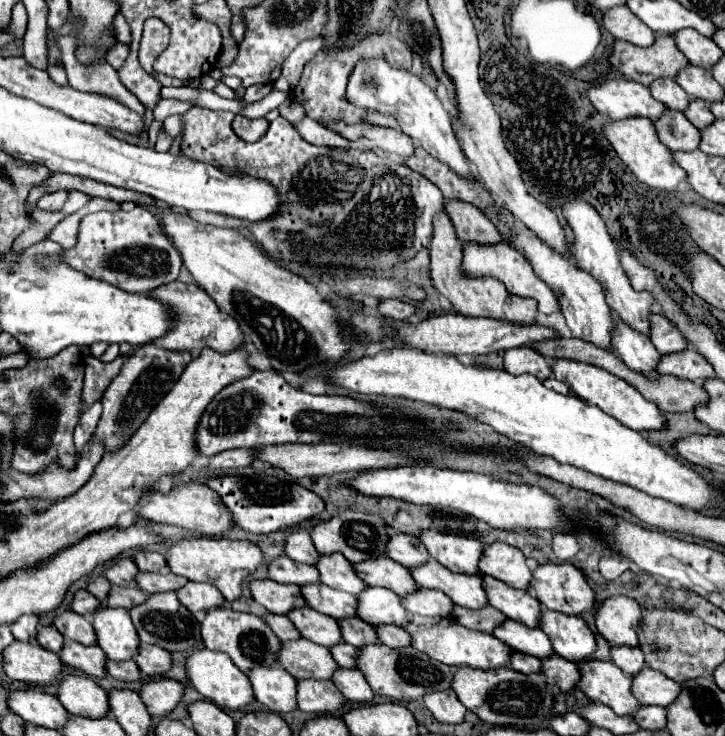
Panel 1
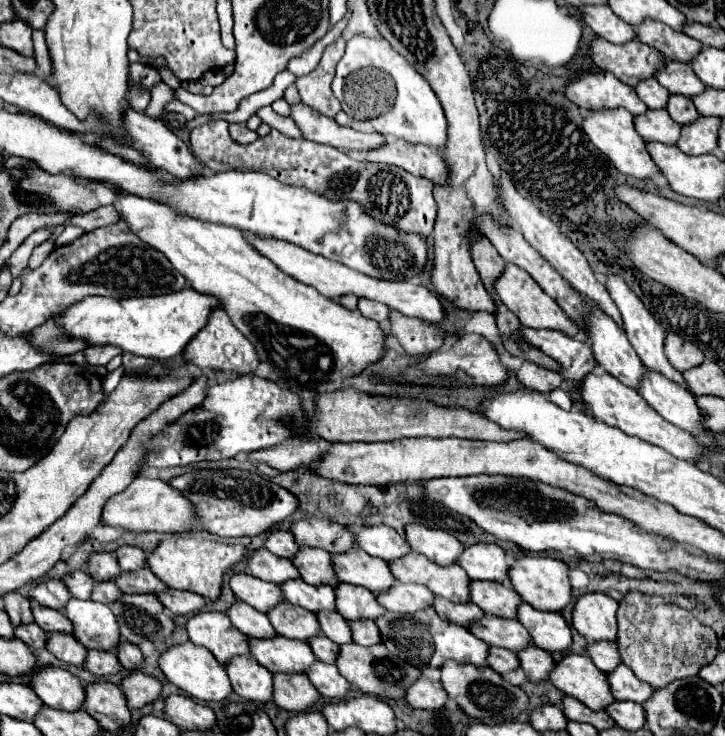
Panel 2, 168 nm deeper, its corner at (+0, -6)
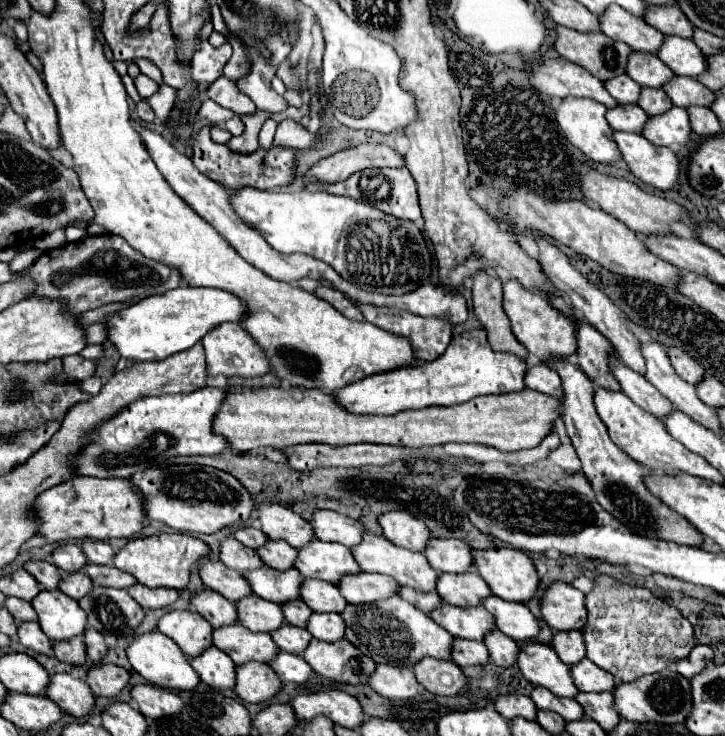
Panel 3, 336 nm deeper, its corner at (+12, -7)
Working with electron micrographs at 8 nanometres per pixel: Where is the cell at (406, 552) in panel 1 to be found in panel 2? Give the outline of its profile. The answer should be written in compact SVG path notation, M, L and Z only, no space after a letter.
M386 525L366 527L364 531L360 531L356 535L356 545L360 549L364 549L368 555L380 557L388 563L392 563L392 559L400 559L400 557L404 557L404 553L412 551L408 547L406 539L400 537L394 529L390 529Z

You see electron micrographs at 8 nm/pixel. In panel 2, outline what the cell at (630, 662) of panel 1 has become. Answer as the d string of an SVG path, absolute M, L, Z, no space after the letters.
M598 641L598 643L590 643L588 645L588 655L592 657L592 661L596 663L596 667L604 673L614 671L622 659L620 659L620 651L616 647L616 643L610 641Z

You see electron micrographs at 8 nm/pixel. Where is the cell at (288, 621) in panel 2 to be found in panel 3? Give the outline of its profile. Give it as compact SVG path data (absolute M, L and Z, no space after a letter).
M246 596L236 602L236 614L244 628L252 632L272 632L284 624L282 608L258 596Z

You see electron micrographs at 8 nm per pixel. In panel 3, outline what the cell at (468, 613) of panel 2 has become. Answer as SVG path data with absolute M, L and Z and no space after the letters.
M400 586L400 592L398 592L400 598L408 600L410 604L414 604L418 610L430 614L440 602L440 596L436 594L436 590L432 592L420 592L420 590L414 590L414 588L408 588L408 586Z

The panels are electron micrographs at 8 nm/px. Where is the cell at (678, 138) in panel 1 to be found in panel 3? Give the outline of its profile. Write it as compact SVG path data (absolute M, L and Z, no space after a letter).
M626 104L626 106L616 106L606 112L606 120L614 130L624 130L624 132L642 132L648 114L638 106L638 104Z

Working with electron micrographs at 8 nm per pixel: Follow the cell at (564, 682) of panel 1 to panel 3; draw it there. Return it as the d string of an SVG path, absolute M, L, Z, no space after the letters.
M492 630L492 632L484 634L484 644L490 652L490 662L494 662L496 666L508 668L508 666L516 664L518 644L510 636L504 636L500 630Z

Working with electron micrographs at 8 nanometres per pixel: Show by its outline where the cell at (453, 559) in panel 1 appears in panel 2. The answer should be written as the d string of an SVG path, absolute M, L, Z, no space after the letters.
M420 523L406 525L406 539L412 545L412 551L426 555L442 567L456 565L460 551L464 551L464 545L454 535Z

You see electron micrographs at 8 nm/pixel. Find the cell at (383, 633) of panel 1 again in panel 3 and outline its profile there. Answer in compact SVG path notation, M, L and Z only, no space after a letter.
M312 614L308 618L308 628L306 628L314 638L334 642L344 638L344 622L338 614Z

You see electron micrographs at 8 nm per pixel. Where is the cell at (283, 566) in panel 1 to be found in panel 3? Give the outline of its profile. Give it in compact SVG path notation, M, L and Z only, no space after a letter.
M228 536L220 542L220 562L232 570L238 570L238 572L246 572L246 570L264 566L260 562L260 556L252 548L240 544L232 536Z

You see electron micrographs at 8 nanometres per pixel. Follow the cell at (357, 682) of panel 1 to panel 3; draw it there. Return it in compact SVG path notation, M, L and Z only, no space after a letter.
M278 652L268 666L276 672L276 676L284 682L284 684L306 684L314 672L308 664L304 664L304 660L296 654L288 654L288 652Z

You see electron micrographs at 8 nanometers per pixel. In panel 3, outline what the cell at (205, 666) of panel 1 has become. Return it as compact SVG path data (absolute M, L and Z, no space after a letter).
M152 630L152 632L146 632L146 634L136 636L128 644L126 656L128 656L128 662L130 662L132 670L138 672L148 682L152 682L154 686L168 688L168 690L192 690L200 682L198 674L188 664L188 658L184 656L184 652L168 636L160 634L158 630Z

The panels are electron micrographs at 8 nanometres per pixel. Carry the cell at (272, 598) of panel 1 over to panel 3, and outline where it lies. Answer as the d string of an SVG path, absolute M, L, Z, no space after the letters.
M206 562L200 566L200 578L204 586L216 590L230 602L236 602L248 594L252 594L250 584L236 572L226 568L222 562Z

